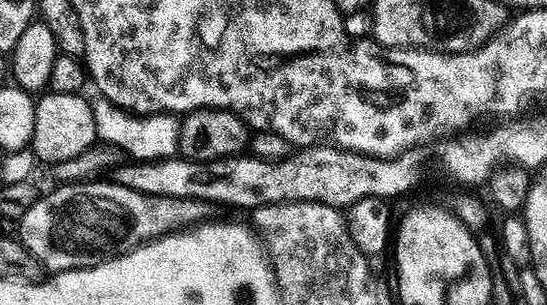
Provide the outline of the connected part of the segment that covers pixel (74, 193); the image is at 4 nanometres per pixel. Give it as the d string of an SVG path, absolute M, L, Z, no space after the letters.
M97 178L91 182L79 184L61 184L53 187L53 192L41 195L26 210L26 214L18 221L20 233L18 239L25 250L40 264L45 273L69 272L75 268L93 268L103 260L111 260L114 256L123 256L147 244L150 240L158 240L169 232L193 227L205 219L206 205L202 200L182 200L142 194L138 190L130 190L126 186L107 179Z

